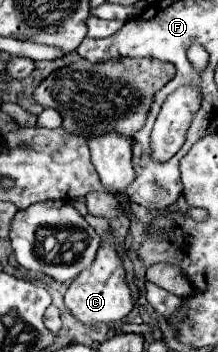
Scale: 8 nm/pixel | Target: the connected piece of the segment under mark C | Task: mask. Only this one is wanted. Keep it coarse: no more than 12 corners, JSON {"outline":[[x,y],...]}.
{"outline":[[109,233],[97,261],[69,285],[65,307],[87,327],[133,309]]}

